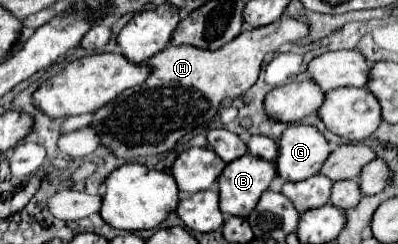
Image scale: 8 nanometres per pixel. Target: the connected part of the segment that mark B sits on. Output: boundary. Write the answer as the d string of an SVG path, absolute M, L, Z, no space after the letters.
M250 153L228 163L218 177L222 213L248 217L260 201L260 195L270 187L274 179L274 163L256 159Z

